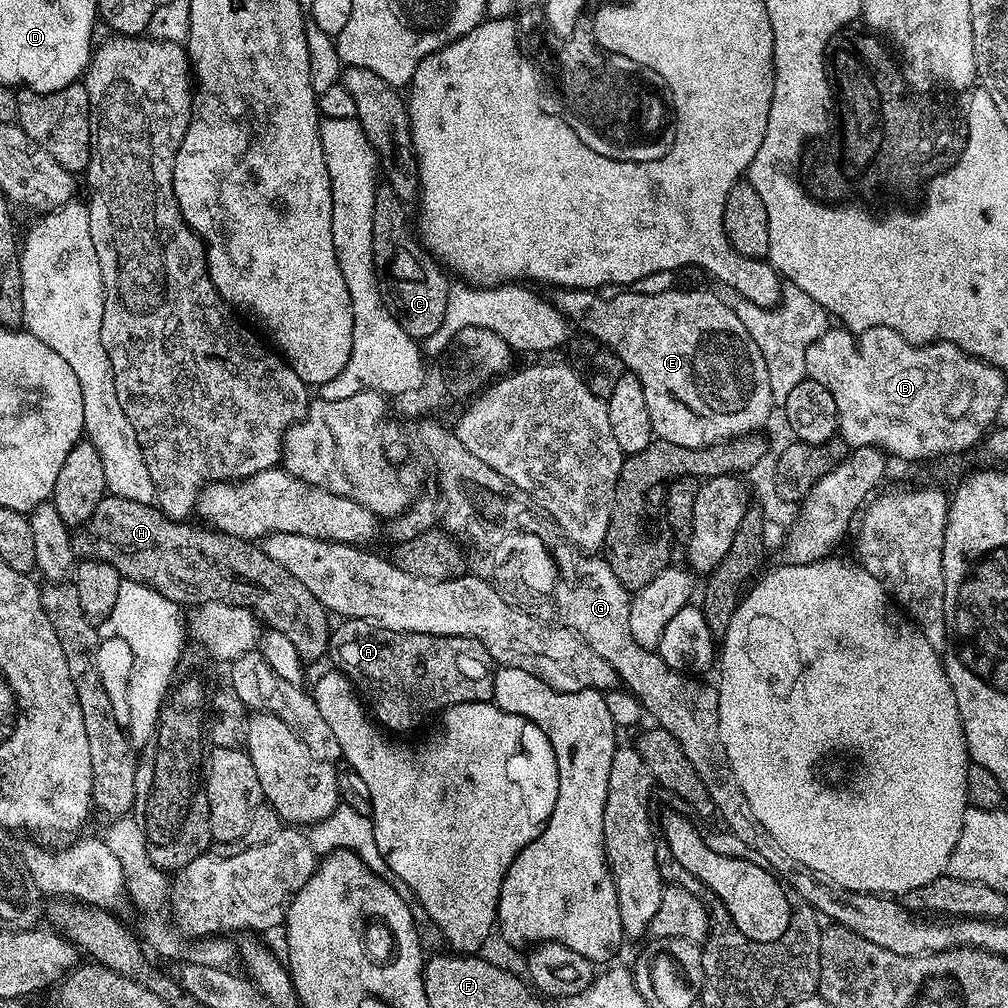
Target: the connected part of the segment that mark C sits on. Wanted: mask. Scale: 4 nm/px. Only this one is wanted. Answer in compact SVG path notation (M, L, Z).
M380 182L376 185L374 194L374 266L376 275L380 277L384 299L392 317L410 334L413 340L423 342L427 336L434 334L438 326L442 326L442 318L446 318L446 306L448 305L448 289L450 280L447 280L445 269L438 263L436 257L431 256L420 243L417 233L408 225L408 212L405 201L394 194L394 190L388 183Z

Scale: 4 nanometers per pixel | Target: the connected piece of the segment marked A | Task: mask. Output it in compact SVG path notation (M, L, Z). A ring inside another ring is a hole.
M344 618L339 623L328 637L327 659L336 663L335 671L348 677L381 729L408 732L431 712L440 714L462 702L492 700L494 668L474 638L382 630L365 620Z

